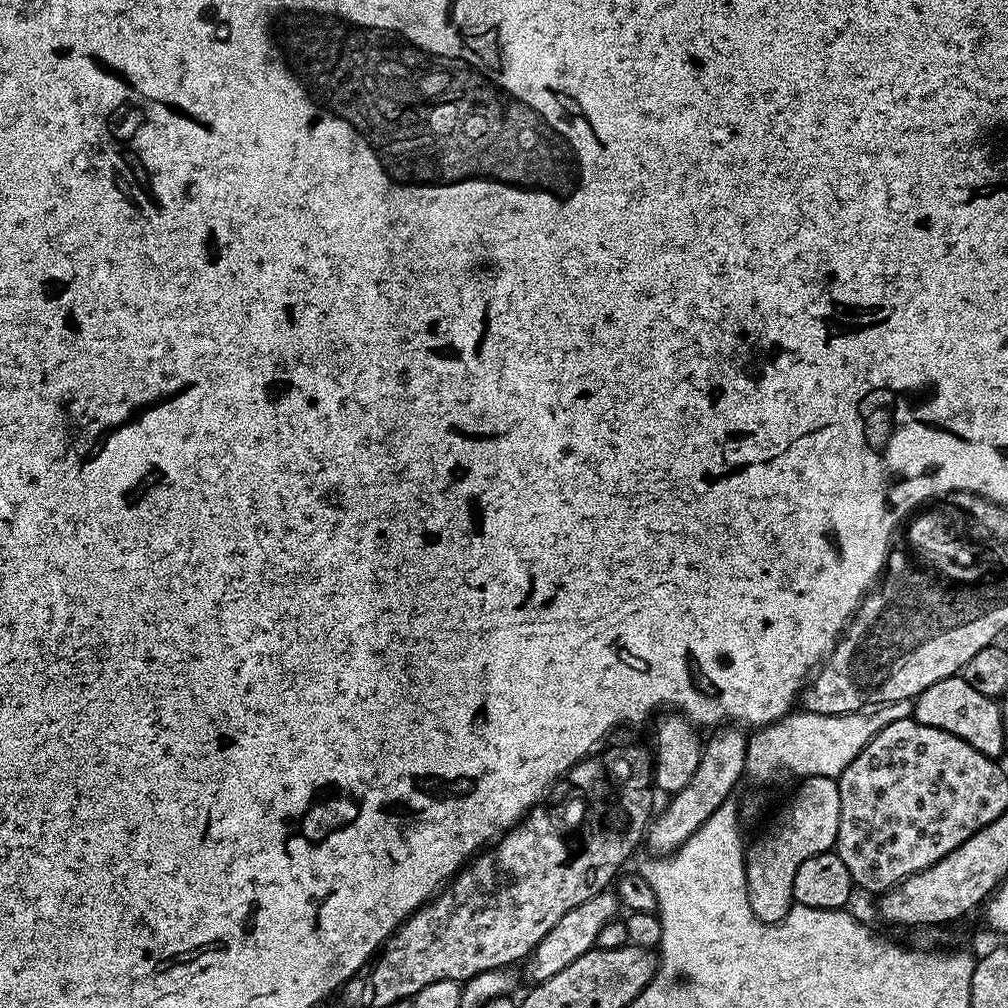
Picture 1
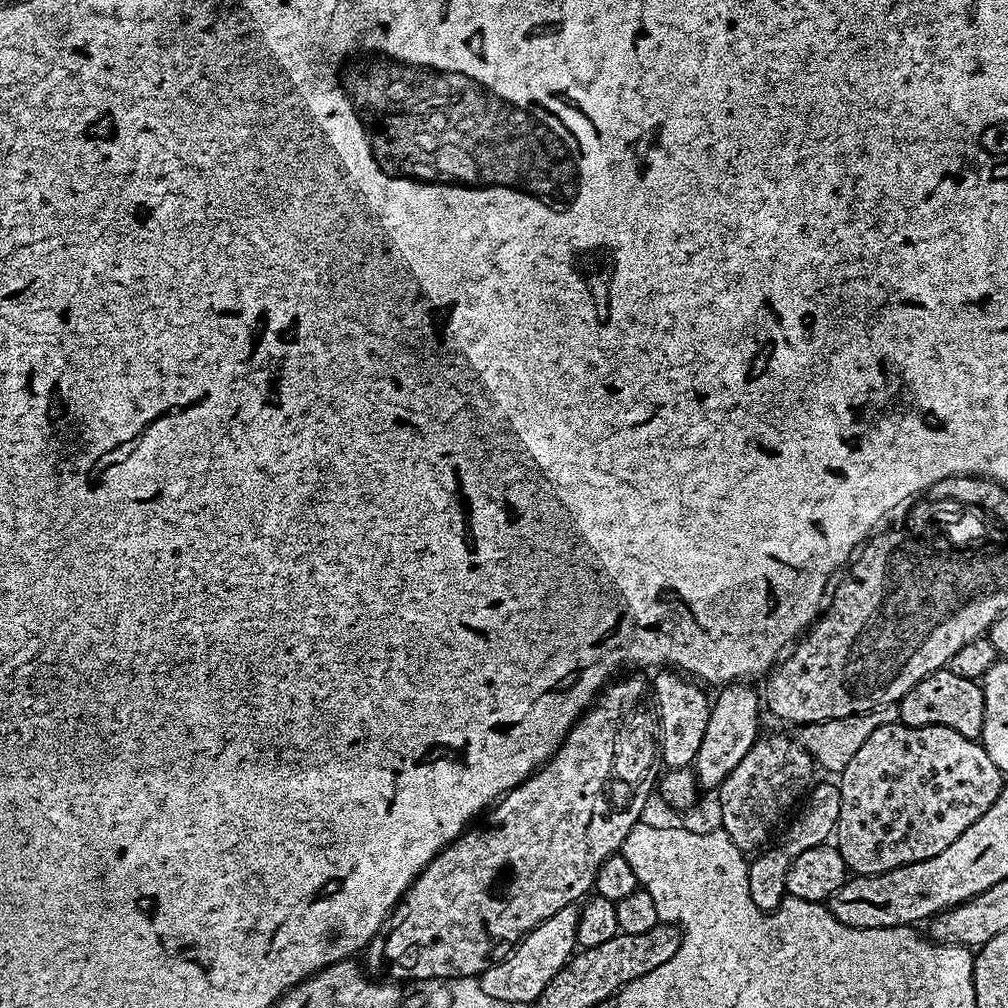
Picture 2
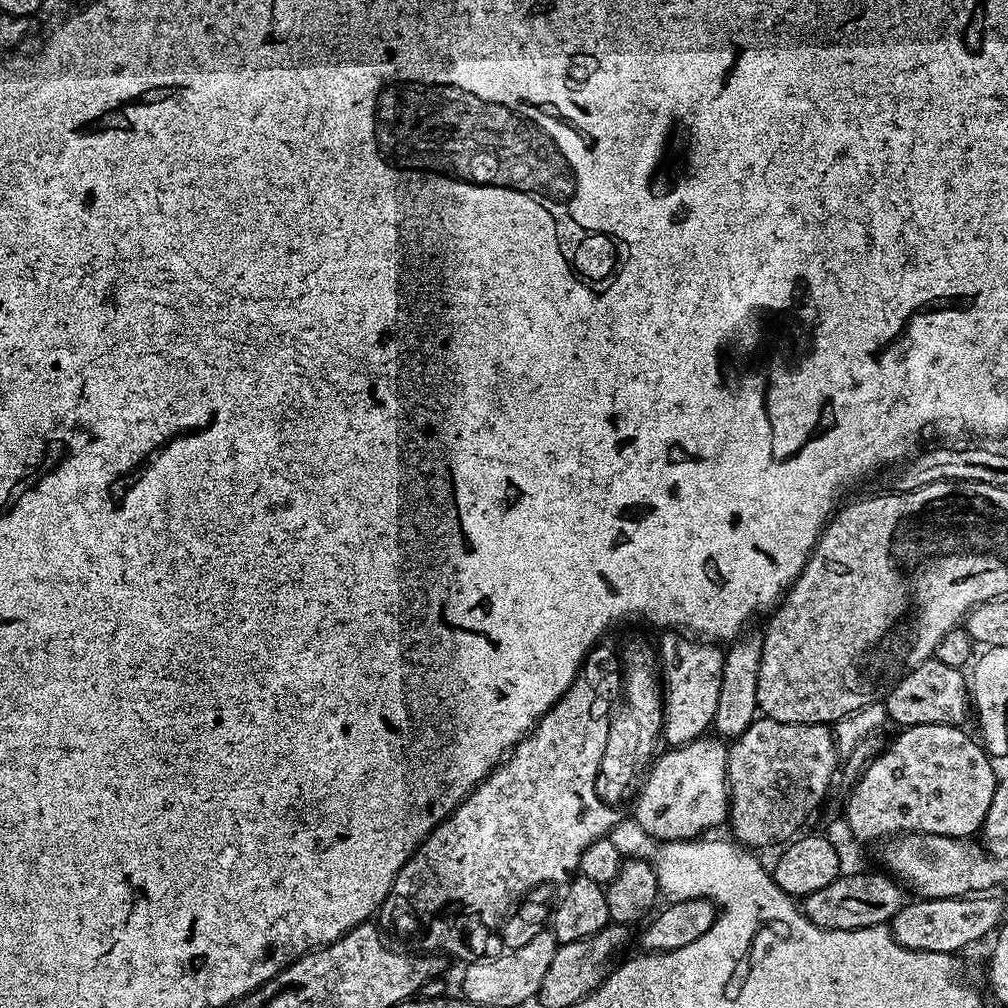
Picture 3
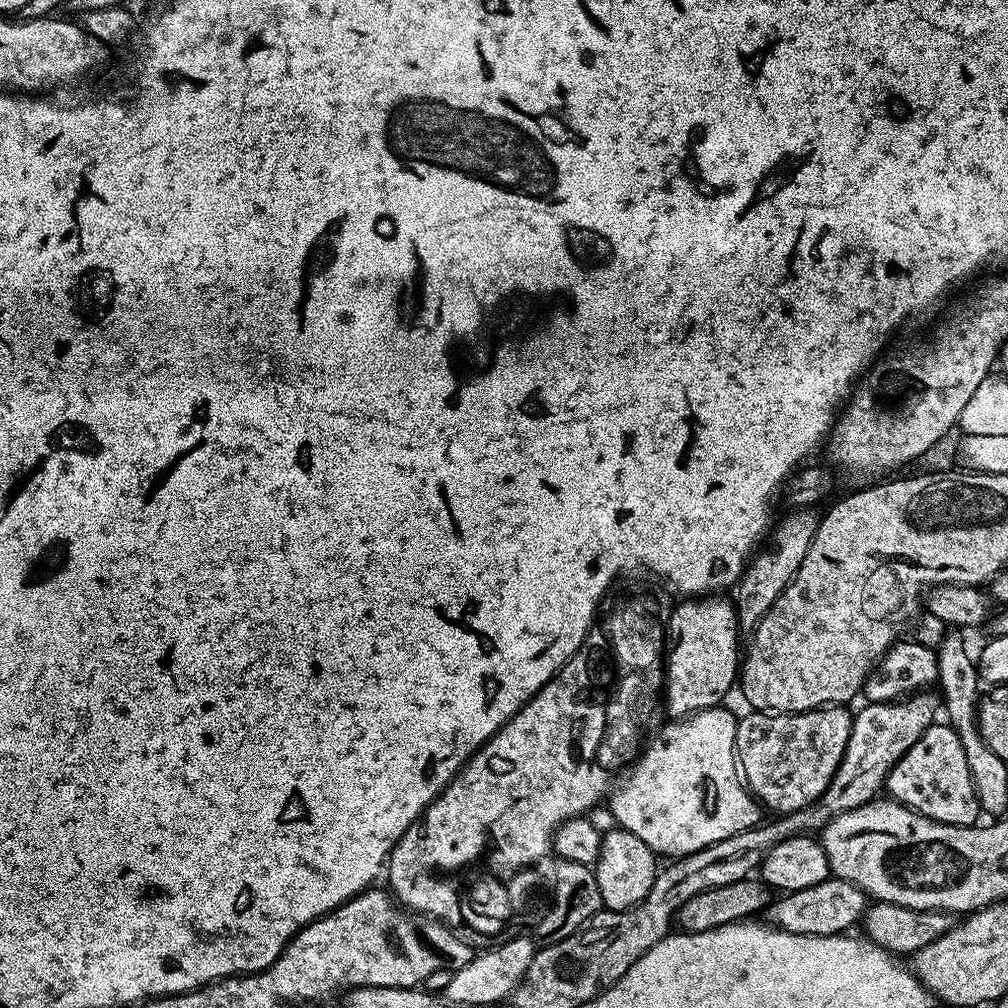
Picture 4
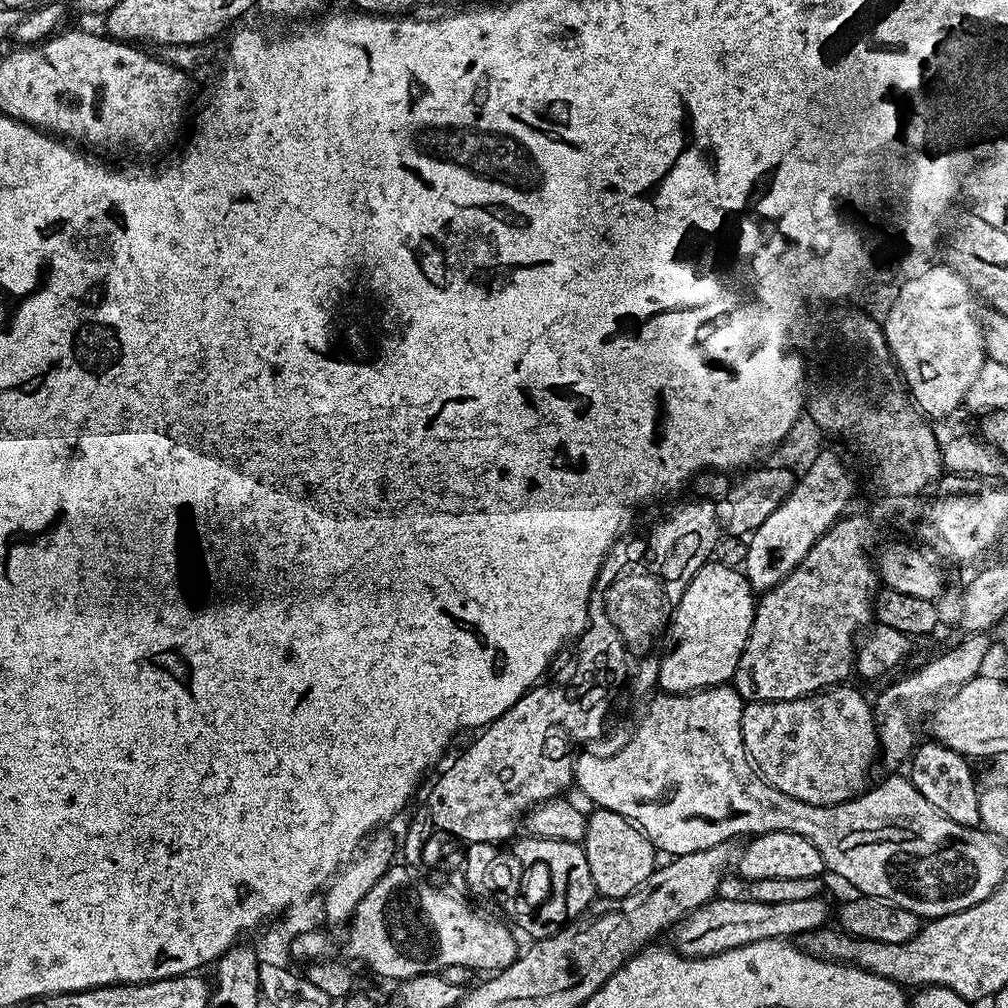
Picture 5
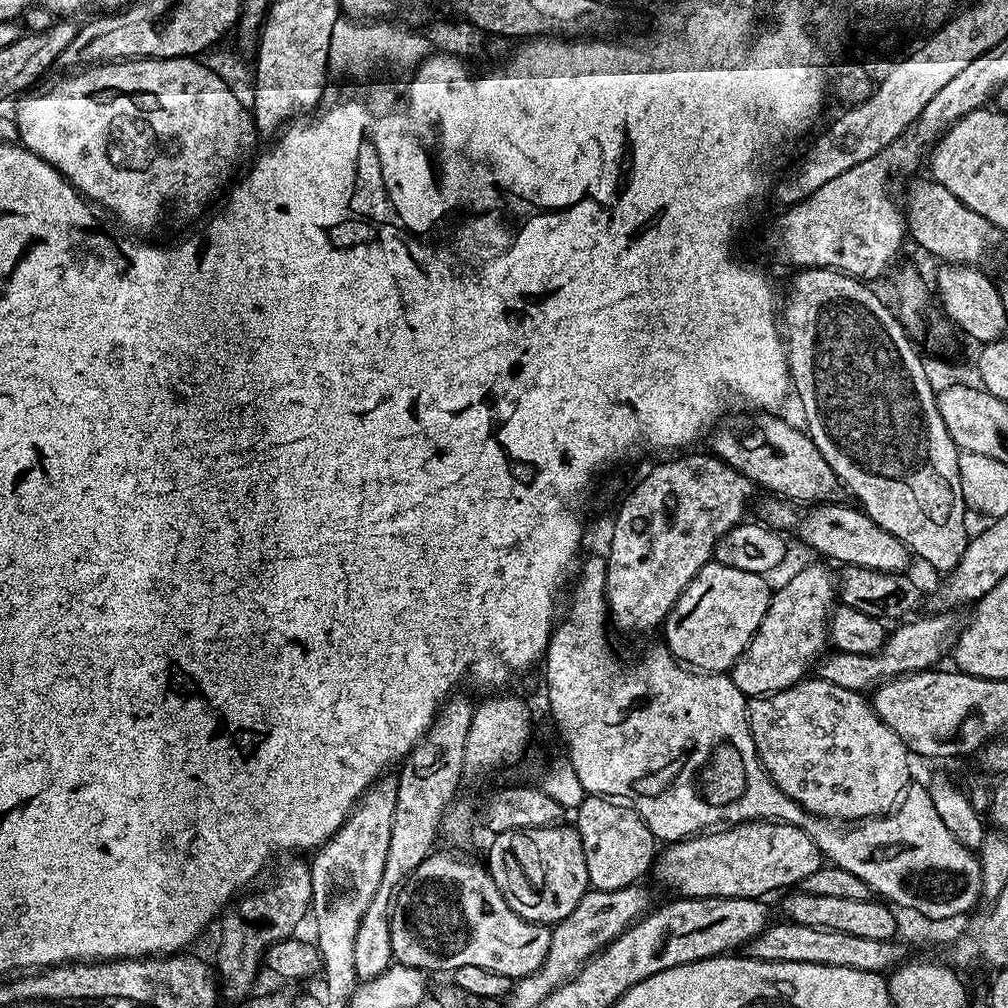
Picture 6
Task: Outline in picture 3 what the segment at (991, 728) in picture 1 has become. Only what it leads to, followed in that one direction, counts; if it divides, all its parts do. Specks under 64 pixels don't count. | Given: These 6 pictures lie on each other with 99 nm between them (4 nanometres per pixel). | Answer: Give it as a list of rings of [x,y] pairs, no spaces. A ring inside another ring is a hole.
[[[923,660],[916,668],[910,668],[891,688],[882,700],[888,711],[888,720],[909,728],[923,724],[963,725],[970,716],[970,684],[965,673],[937,660]]]

